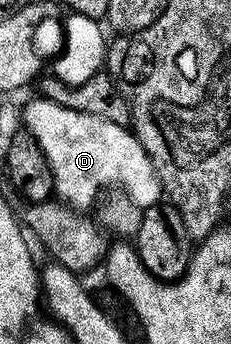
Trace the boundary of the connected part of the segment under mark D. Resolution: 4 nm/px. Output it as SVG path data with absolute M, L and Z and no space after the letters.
M35 96L35 101L26 105L22 113L22 121L25 132L34 138L34 142L40 147L44 159L48 159L48 167L52 171L54 180L54 193L59 202L65 203L71 210L85 211L94 200L99 200L98 192L109 185L115 185L115 190L121 191L133 199L142 210L150 205L159 204L163 200L164 190L162 180L158 178L154 170L152 159L144 151L138 138L125 125L117 125L96 115L88 115L80 111L72 111L68 107L60 107L60 103L52 103L47 97Z

